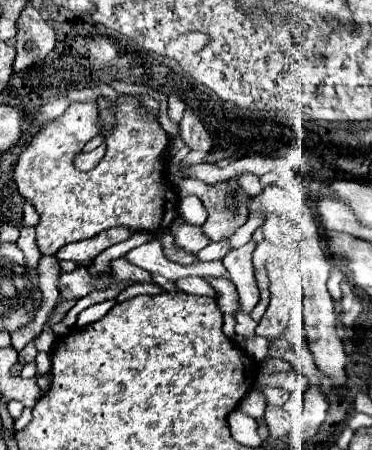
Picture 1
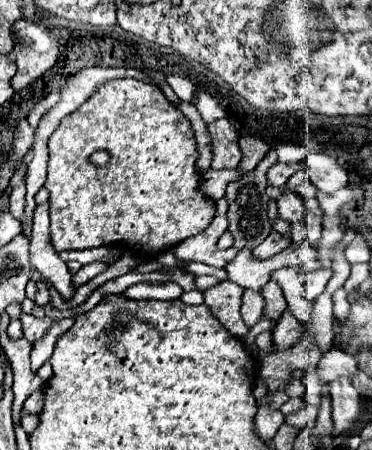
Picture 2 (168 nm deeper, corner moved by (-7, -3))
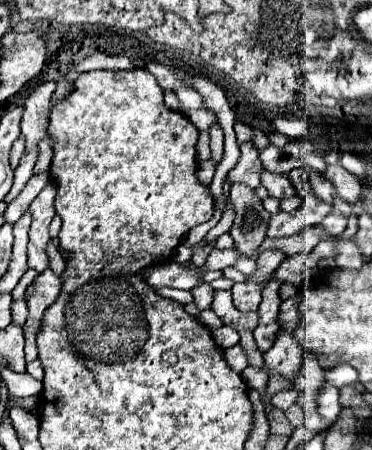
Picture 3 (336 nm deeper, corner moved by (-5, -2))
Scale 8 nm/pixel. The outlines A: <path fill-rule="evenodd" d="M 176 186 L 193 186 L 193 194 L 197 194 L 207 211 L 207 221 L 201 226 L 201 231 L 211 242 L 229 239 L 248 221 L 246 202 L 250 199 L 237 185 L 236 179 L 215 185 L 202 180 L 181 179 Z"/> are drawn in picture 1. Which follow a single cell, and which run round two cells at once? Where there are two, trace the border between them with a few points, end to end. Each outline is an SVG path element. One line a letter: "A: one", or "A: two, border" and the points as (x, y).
A: one

